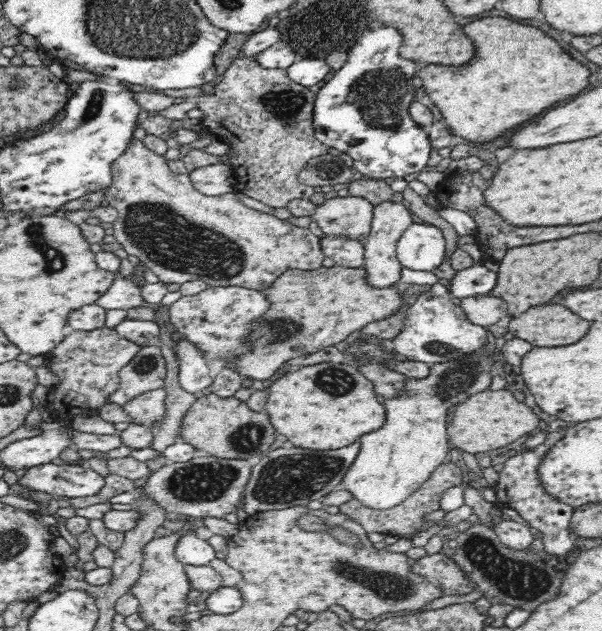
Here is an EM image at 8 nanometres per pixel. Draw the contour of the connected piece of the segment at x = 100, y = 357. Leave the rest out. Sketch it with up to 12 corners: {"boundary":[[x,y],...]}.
{"boundary":[[74,330],[45,355],[45,407],[63,427],[114,404],[138,344]]}

